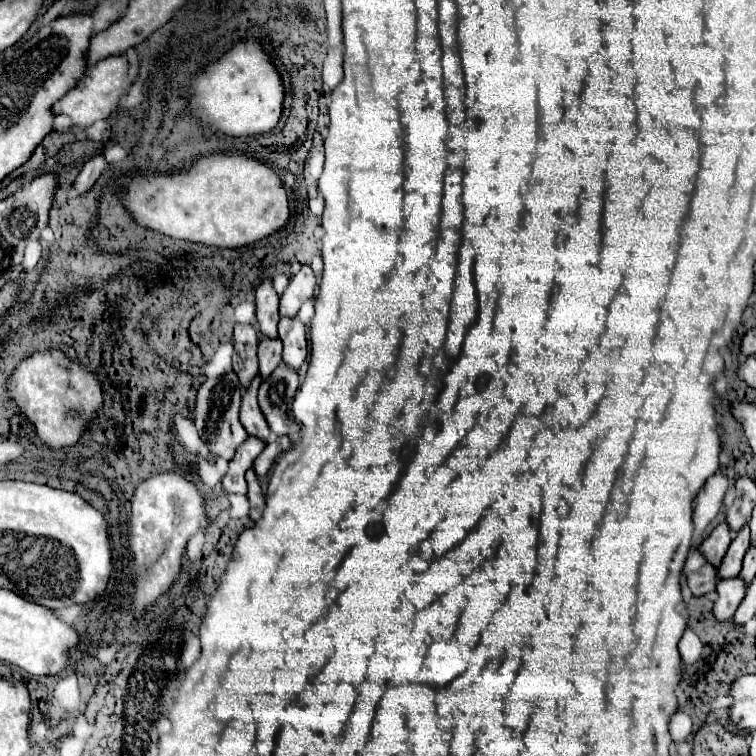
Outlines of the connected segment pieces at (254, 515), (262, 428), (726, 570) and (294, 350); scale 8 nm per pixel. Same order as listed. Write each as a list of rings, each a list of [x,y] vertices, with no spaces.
[[[250,468],[246,472],[246,482],[248,482],[248,500],[250,500],[250,518],[254,522],[258,522],[262,518],[262,512],[266,508],[266,502],[264,502],[264,494],[262,494],[262,488],[258,484],[258,476],[256,472]]]
[[[256,374],[256,378],[252,380],[252,384],[248,386],[246,394],[242,396],[242,410],[240,410],[240,422],[242,426],[248,430],[248,434],[252,436],[258,436],[262,438],[264,442],[268,442],[270,438],[270,428],[268,428],[268,422],[256,402],[256,396],[258,396],[258,386],[260,386],[260,374]]]
[[[746,524],[732,540],[722,564],[720,564],[720,578],[732,578],[738,576],[742,570],[742,560],[746,550],[750,548],[750,526]]]
[[[298,316],[294,318],[282,318],[278,324],[278,336],[284,342],[284,362],[298,370],[308,354],[308,342],[306,342],[306,328]]]

